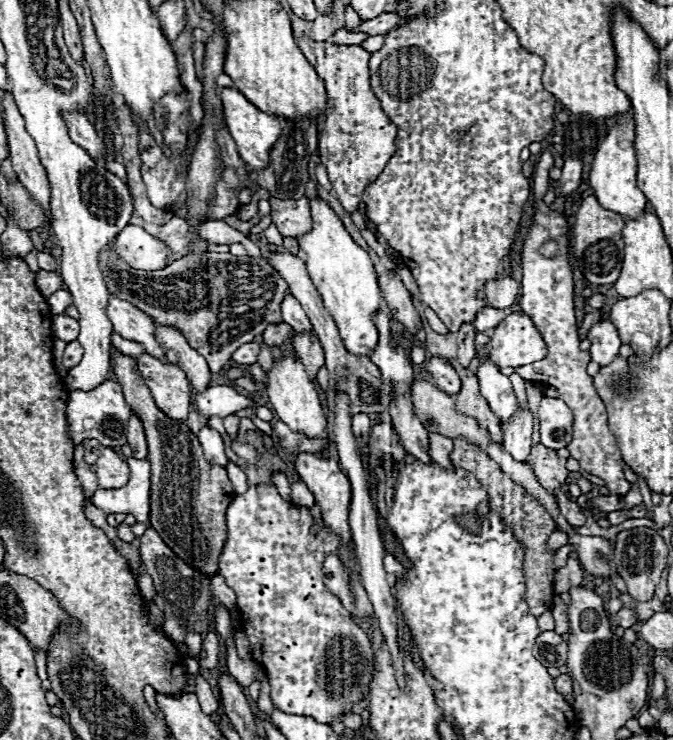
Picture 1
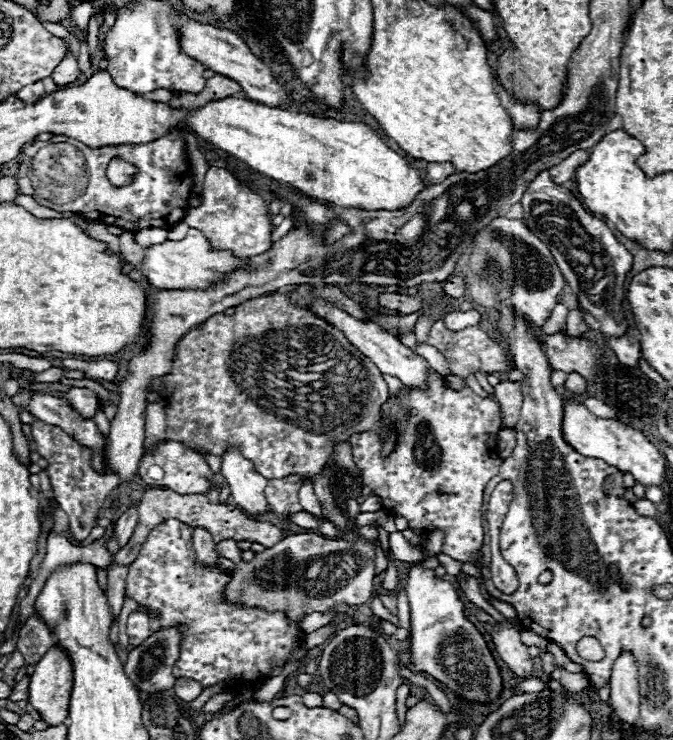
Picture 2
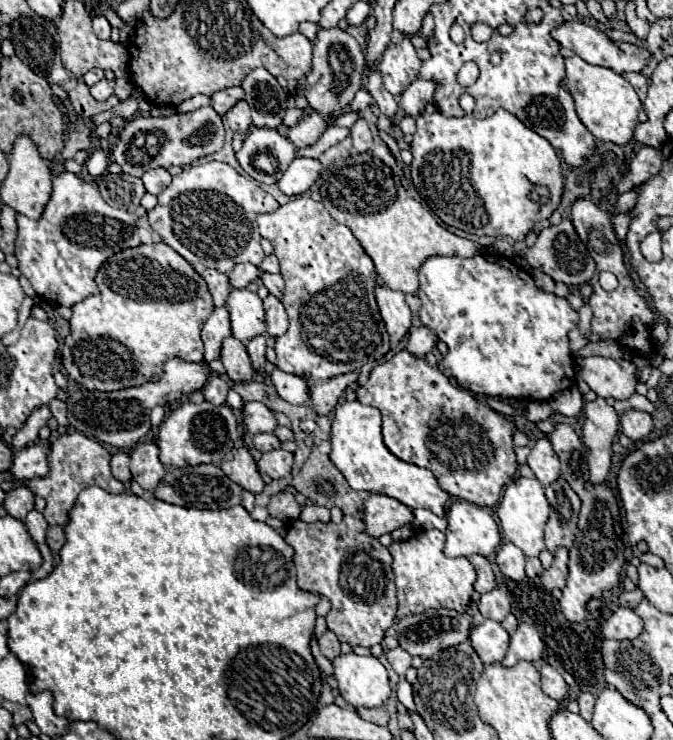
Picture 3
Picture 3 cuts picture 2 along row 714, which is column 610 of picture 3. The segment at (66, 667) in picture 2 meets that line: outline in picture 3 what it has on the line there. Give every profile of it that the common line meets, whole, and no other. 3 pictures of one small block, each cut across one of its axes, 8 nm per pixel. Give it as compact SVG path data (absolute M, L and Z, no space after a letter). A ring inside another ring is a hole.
M572 20L572 22L564 22L562 26L554 28L552 30L552 38L564 46L564 48L570 48L574 54L578 54L580 58L584 58L586 62L590 64L596 64L596 66L606 66L606 68L612 68L616 70L618 74L622 72L640 72L646 62L648 62L648 52L646 48L642 46L632 46L632 44L626 44L626 42L612 42L604 32L600 32L598 28L592 28L592 26L586 26L584 22L580 20Z

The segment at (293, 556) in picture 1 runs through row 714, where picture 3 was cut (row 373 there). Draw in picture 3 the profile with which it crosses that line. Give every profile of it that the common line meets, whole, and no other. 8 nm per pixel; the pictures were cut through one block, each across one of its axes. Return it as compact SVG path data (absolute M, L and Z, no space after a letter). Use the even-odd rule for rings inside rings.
M298 196L274 212L260 214L256 222L262 238L274 246L274 254L280 260L280 272L286 282L282 304L290 316L290 328L276 340L276 366L284 372L304 374L310 380L320 380L360 370L364 364L382 358L390 350L390 340L374 300L376 268L350 228L338 224L322 202L316 202L308 196Z

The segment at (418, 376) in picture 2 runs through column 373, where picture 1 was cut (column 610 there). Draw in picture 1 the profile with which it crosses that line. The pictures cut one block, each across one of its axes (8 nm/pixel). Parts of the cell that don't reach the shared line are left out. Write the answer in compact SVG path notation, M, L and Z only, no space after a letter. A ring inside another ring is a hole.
M598 320L592 324L588 330L588 340L590 340L590 356L594 362L600 366L610 364L620 348L620 338L616 332L616 326L610 320Z

